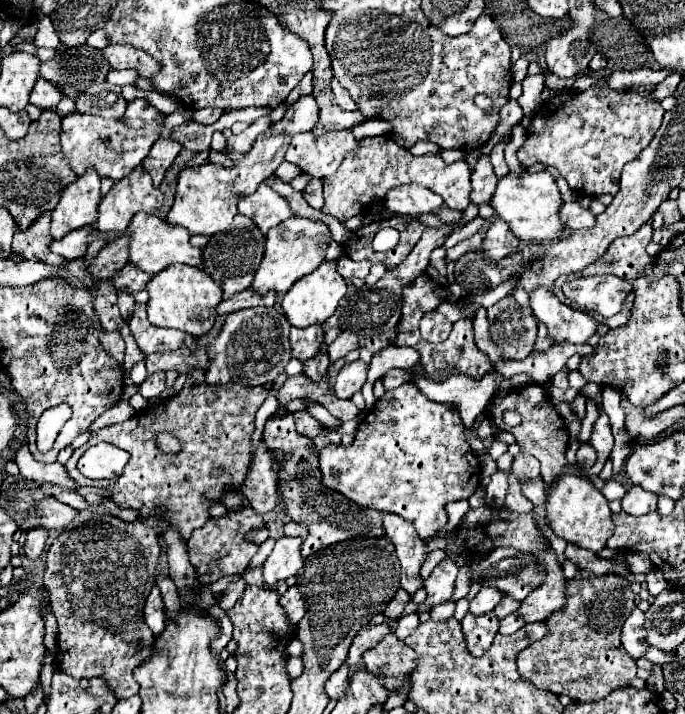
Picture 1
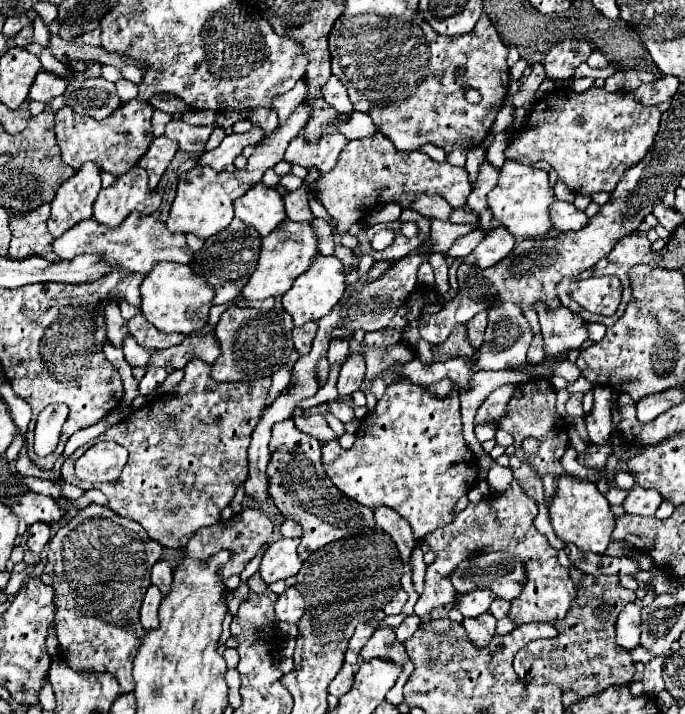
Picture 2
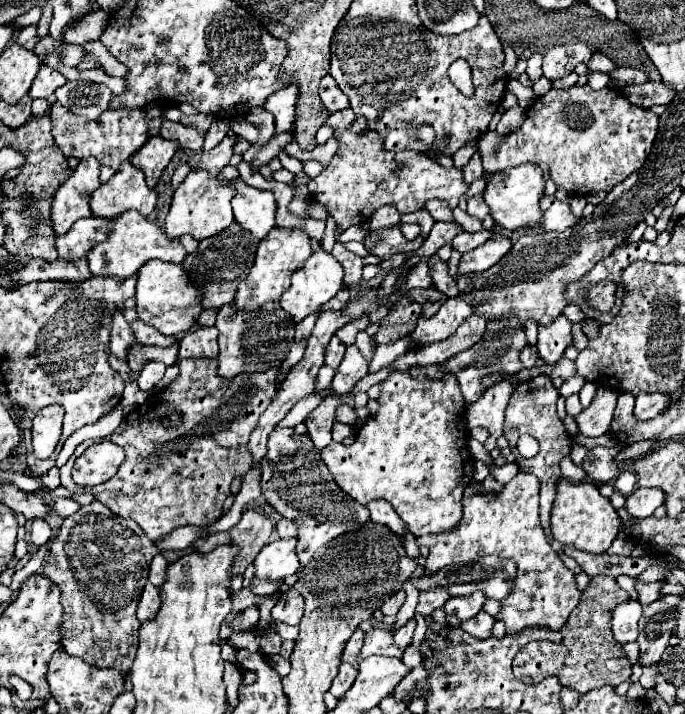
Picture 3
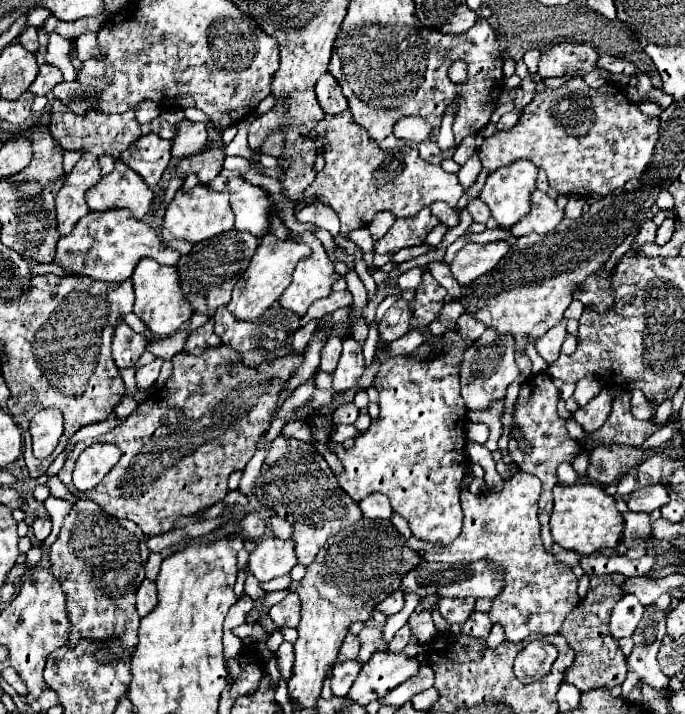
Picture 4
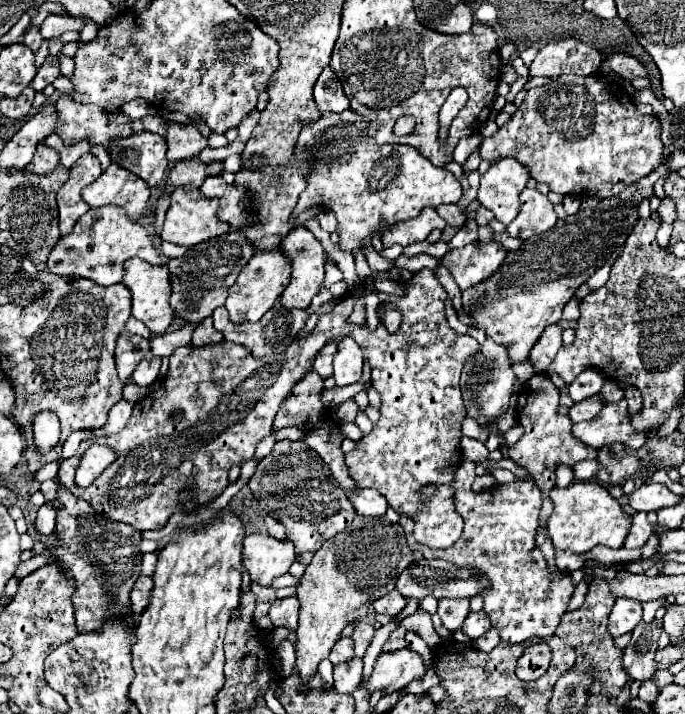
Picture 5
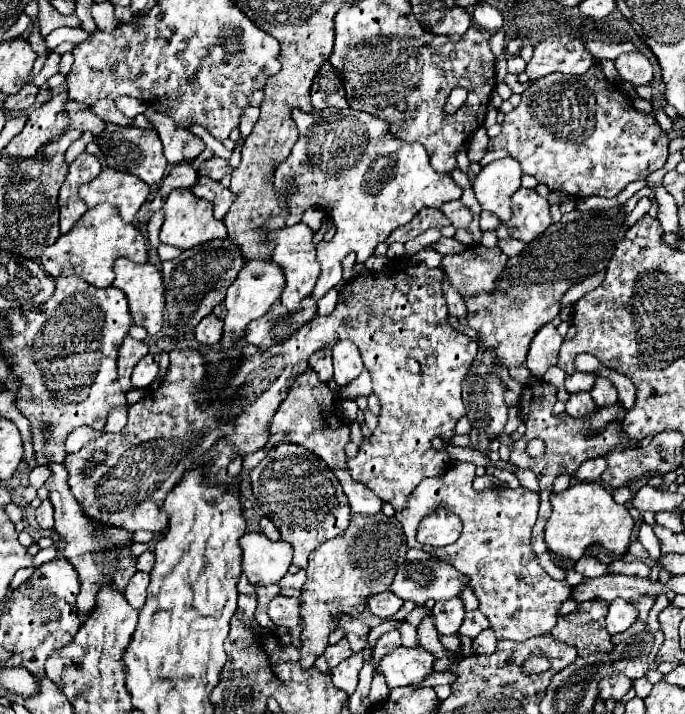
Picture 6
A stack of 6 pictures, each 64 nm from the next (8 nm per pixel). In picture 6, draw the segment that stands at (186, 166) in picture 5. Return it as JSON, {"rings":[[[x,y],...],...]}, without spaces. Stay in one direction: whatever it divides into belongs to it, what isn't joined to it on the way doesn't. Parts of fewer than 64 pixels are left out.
{"rings":[[[176,164],[170,170],[170,174],[164,178],[164,182],[162,182],[156,198],[164,200],[174,188],[190,188],[196,182],[196,178],[198,178],[198,172],[192,166],[188,166],[188,164]]]}

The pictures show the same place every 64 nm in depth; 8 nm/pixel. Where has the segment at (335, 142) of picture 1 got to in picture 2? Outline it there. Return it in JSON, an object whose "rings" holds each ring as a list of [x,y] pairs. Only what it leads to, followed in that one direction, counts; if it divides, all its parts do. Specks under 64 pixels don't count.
{"rings":[[[334,130],[328,136],[322,136],[316,144],[308,144],[308,142],[304,142],[302,136],[296,136],[290,142],[290,146],[284,154],[284,160],[300,164],[304,168],[316,166],[320,172],[328,172],[334,168],[338,154],[342,152],[346,142],[348,142],[348,138],[344,134],[340,134],[338,130]]]}

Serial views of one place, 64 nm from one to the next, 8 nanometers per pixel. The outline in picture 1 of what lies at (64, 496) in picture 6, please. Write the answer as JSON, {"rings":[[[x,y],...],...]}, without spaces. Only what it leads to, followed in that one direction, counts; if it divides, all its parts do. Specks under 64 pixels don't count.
{"rings":[[[92,512],[90,520],[64,530],[48,548],[44,586],[50,592],[50,608],[58,620],[58,668],[70,672],[76,678],[100,676],[110,682],[110,688],[118,698],[130,698],[138,694],[138,684],[132,678],[132,670],[140,666],[140,660],[148,656],[148,644],[152,644],[152,630],[144,624],[142,608],[144,600],[154,584],[154,572],[160,556],[160,542],[156,532],[148,524],[124,522],[110,514]]]}

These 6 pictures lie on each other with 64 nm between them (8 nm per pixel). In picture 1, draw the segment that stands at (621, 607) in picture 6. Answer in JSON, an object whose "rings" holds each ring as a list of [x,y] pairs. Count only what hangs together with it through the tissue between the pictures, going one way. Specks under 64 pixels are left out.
{"rings":[[[634,608],[630,612],[630,616],[622,624],[620,640],[622,640],[622,646],[626,648],[626,652],[630,656],[634,656],[634,660],[638,660],[646,652],[646,648],[648,648],[642,624],[644,624],[644,612],[640,608]]]}

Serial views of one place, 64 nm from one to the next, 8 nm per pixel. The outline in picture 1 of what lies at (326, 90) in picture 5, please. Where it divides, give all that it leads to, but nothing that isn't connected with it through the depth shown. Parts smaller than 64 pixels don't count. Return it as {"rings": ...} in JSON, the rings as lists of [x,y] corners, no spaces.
{"rings":[[[334,78],[332,80],[332,84],[330,84],[330,90],[332,90],[332,94],[334,94],[334,100],[336,100],[336,104],[342,108],[342,110],[356,110],[356,104],[354,104],[354,100],[350,100],[350,96],[348,96],[348,92],[340,86],[340,82]]]}

